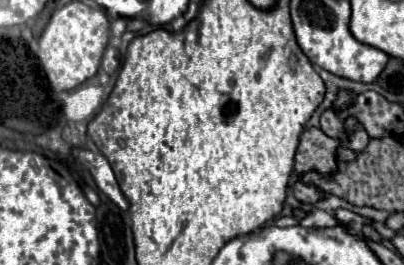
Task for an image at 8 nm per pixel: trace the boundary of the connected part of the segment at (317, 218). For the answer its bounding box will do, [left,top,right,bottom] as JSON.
[301,209,363,237]

